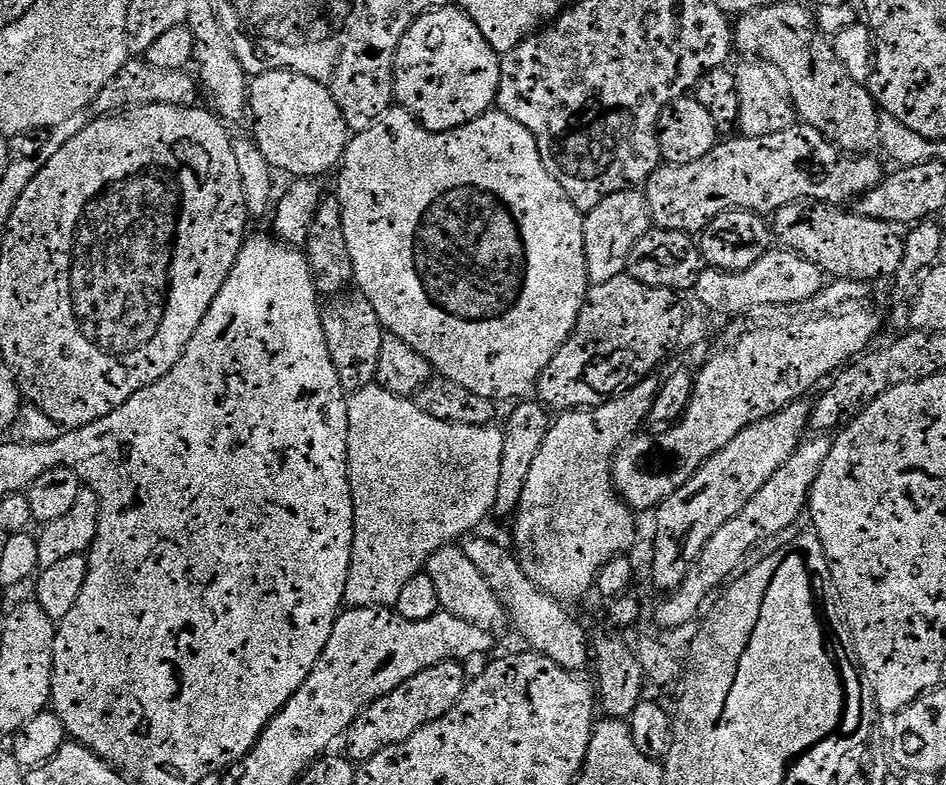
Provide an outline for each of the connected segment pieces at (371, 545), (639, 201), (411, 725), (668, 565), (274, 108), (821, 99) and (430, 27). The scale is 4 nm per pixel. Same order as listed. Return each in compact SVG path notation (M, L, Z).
M379 386L360 389L348 396L348 477L354 502L354 546L350 574L346 582L345 605L353 608L382 608L394 606L402 586L410 578L421 575L428 567L428 559L439 550L455 545L461 538L475 533L476 528L496 507L498 498L498 474L502 474L502 454L504 453L504 434L496 426L474 426L473 424L451 424L438 418L430 418L411 399L395 396Z
M629 190L610 194L610 198L602 198L598 206L594 206L584 216L584 249L586 250L586 270L588 279L592 284L610 282L610 278L618 278L625 275L630 258L630 250L638 246L638 242L653 227L652 215L648 212L648 202L644 198L643 191Z
M460 662L435 664L402 682L390 694L378 698L356 721L351 724L346 733L348 749L346 755L353 762L363 762L374 758L382 750L395 744L406 742L422 726L442 718L462 698L466 687L465 665Z
M801 398L787 404L782 411L747 424L718 454L711 456L671 498L655 509L656 549L652 552L652 584L667 594L688 577L692 563L702 554L706 542L774 478L777 470L805 439L812 419L812 404Z
M273 70L261 72L250 84L250 120L256 123L254 139L257 147L273 169L281 168L292 178L321 178L328 171L339 169L344 151L348 149L350 129L344 121L344 111L334 102L330 90L297 72Z
M788 2L748 12L735 21L735 51L737 53L745 52L748 55L745 57L759 58L761 61L767 62L779 73L782 80L782 75L784 75L783 83L786 85L786 92L792 105L796 108L797 117L803 123L814 126L814 130L821 132L837 148L857 154L875 153L881 147L880 117L882 115L876 106L876 99L872 97L872 93L863 83L856 81L848 73L846 66L838 58L833 41L821 31L809 9L808 12L802 5L788 4Z
M459 7L424 13L413 22L396 51L394 100L431 132L469 124L496 103L501 57L482 38L482 30Z

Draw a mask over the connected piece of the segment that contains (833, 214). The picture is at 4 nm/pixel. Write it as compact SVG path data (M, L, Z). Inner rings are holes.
M799 200L790 206L782 206L774 213L774 236L789 252L797 252L802 258L814 262L829 277L837 280L873 282L879 276L895 277L904 257L904 236L893 225L862 216L847 207L829 204L822 200Z

